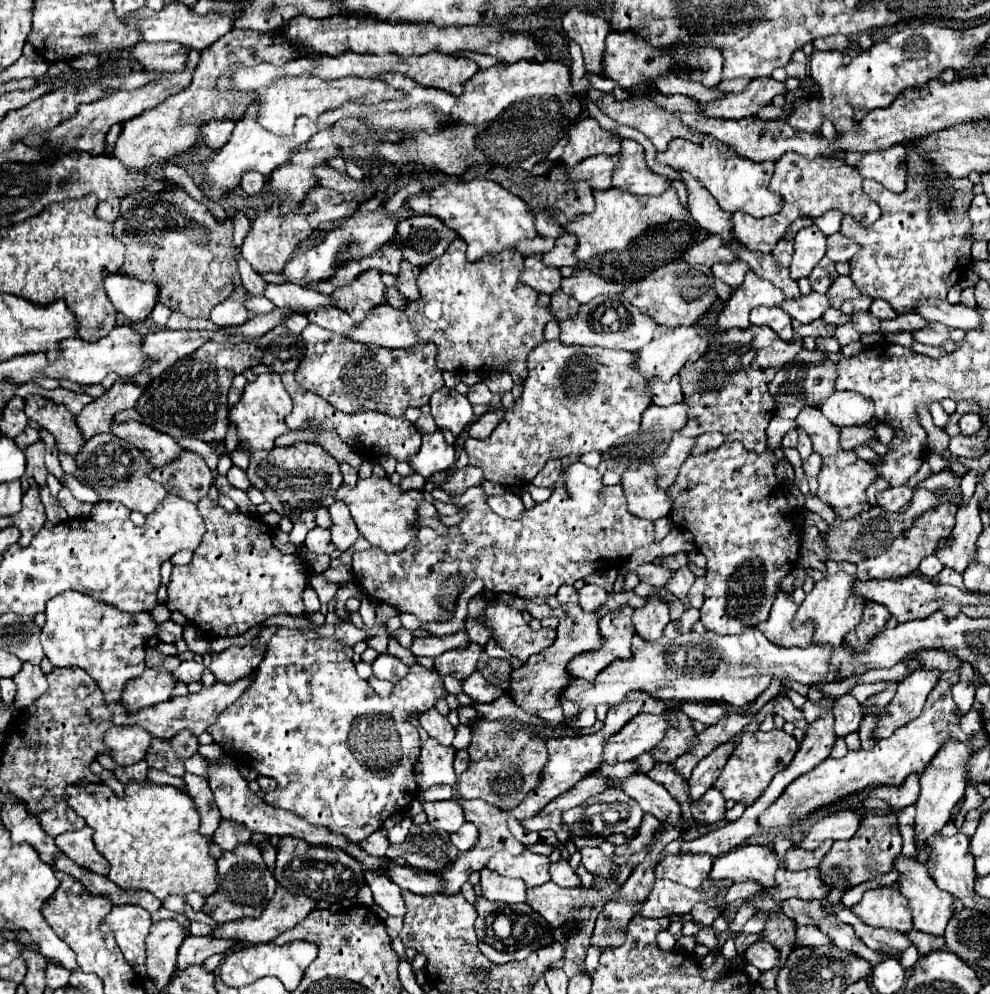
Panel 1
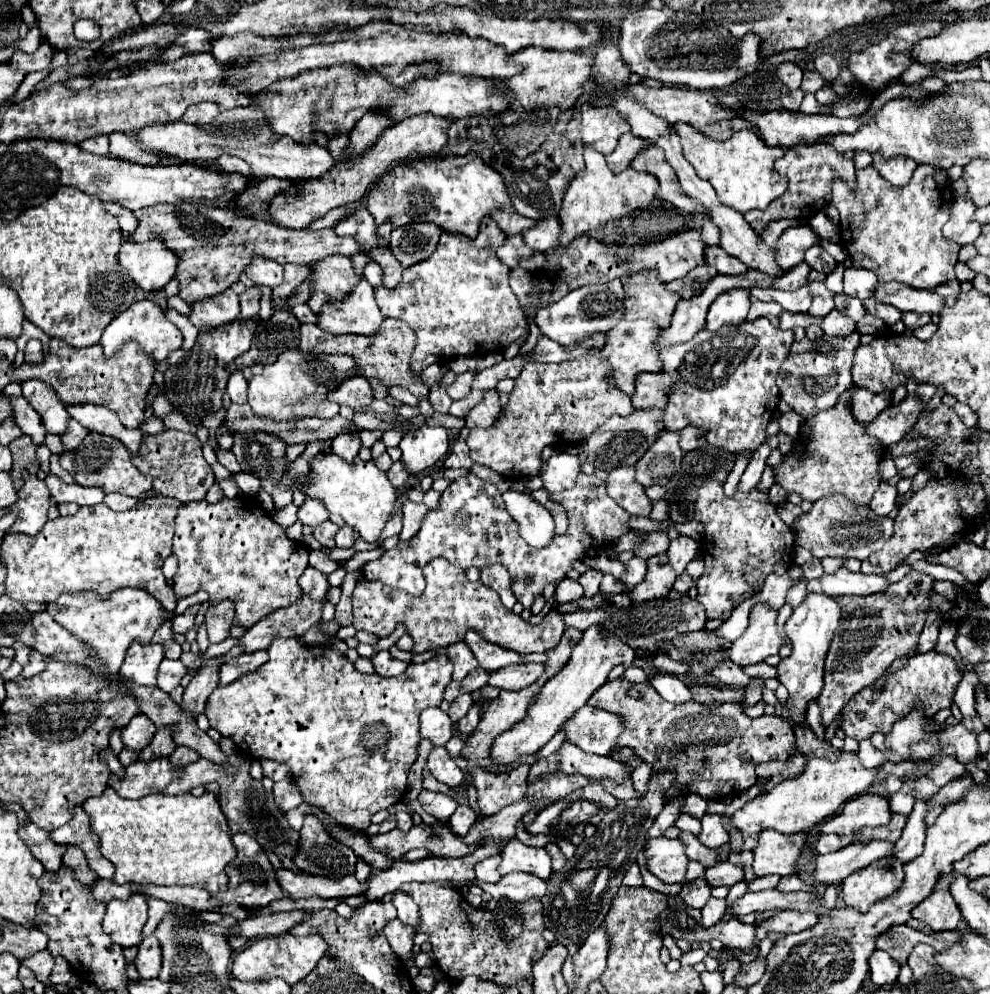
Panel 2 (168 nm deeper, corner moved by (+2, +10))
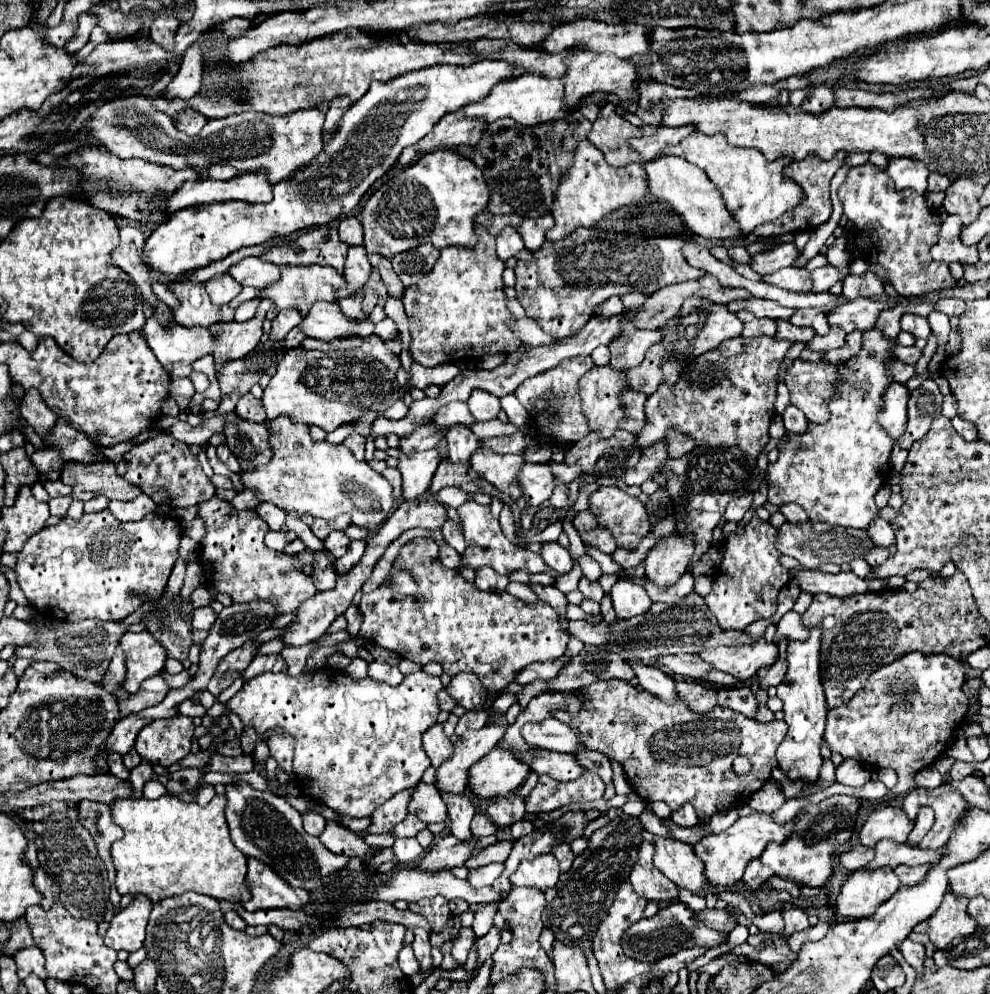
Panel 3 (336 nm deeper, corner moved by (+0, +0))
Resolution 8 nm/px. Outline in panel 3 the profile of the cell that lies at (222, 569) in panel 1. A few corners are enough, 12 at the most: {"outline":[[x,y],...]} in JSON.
{"outline":[[213,497],[201,503],[205,577],[233,603],[279,615],[317,593],[269,525]]}

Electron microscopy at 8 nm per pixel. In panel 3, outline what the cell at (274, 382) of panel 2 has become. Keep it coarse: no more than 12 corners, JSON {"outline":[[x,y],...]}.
{"outline":[[297,347],[261,401],[267,419],[331,433],[401,399],[367,353]]}

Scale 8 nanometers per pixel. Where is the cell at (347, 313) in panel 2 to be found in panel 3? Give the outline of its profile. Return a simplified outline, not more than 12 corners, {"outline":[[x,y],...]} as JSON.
{"outline":[[313,303],[299,329],[311,339],[369,337],[373,323],[353,321],[339,305]]}

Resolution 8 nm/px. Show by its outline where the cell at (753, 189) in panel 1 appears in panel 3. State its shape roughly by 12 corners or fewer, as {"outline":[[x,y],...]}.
{"outline":[[695,131],[659,157],[683,157],[719,187],[745,233],[805,197],[791,157]]}

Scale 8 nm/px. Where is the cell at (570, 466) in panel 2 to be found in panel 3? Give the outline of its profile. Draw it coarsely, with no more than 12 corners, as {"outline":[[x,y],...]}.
{"outline":[[523,463],[517,483],[529,505],[549,501],[557,477],[549,465]]}

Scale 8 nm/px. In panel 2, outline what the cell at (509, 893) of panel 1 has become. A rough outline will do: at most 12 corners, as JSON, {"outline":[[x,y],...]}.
{"outline":[[499,855],[475,865],[477,879],[485,883],[499,881]]}

